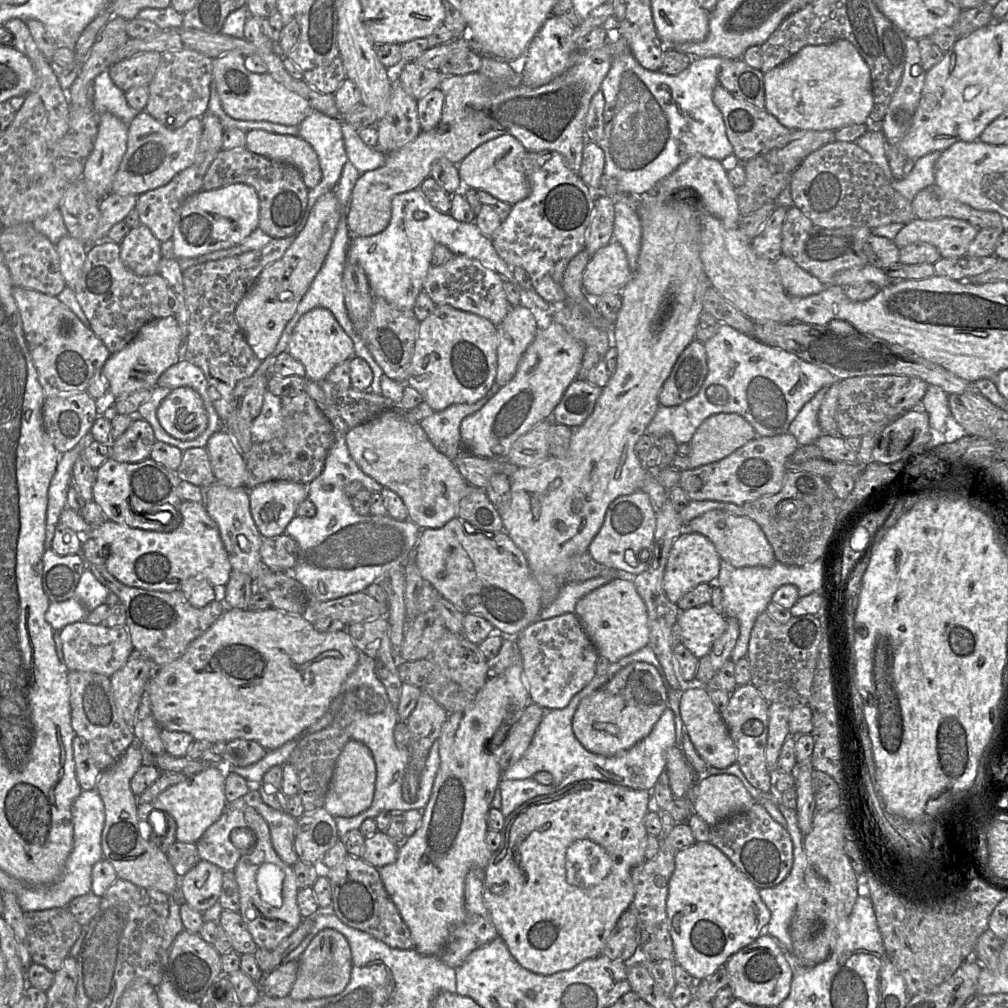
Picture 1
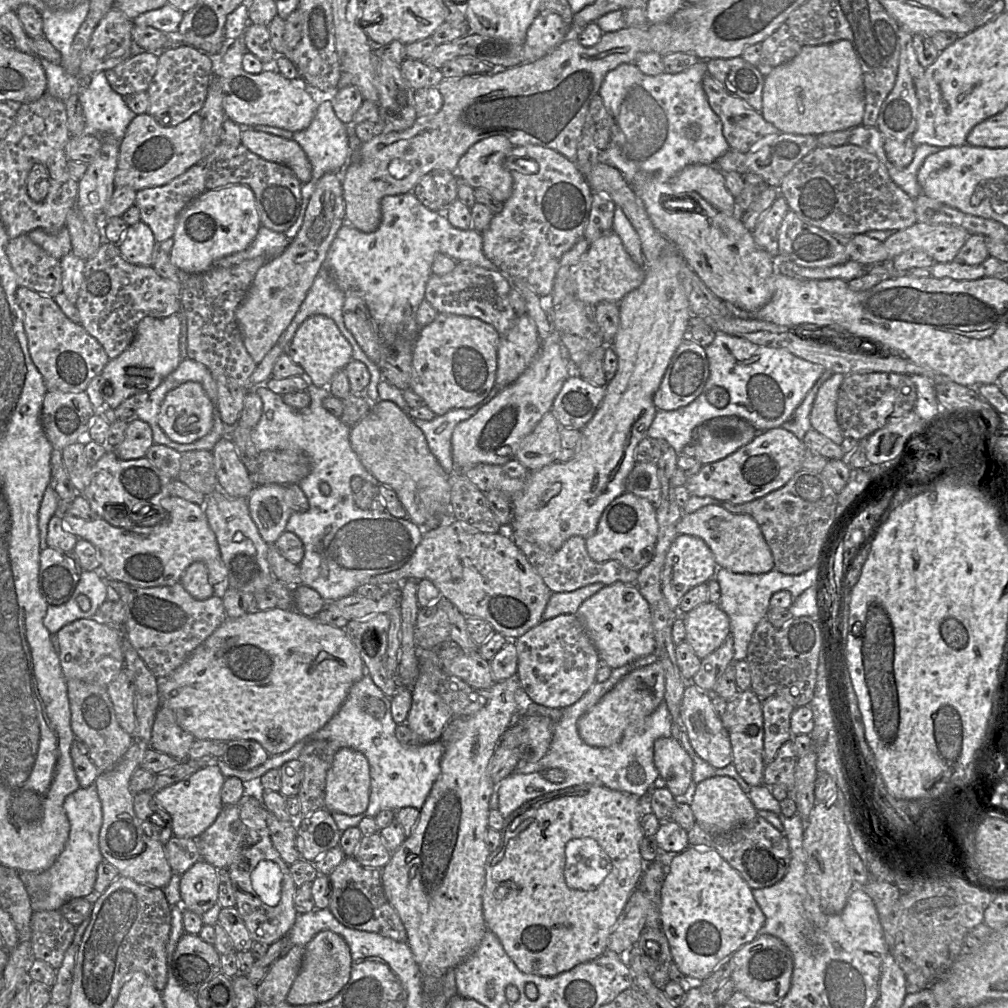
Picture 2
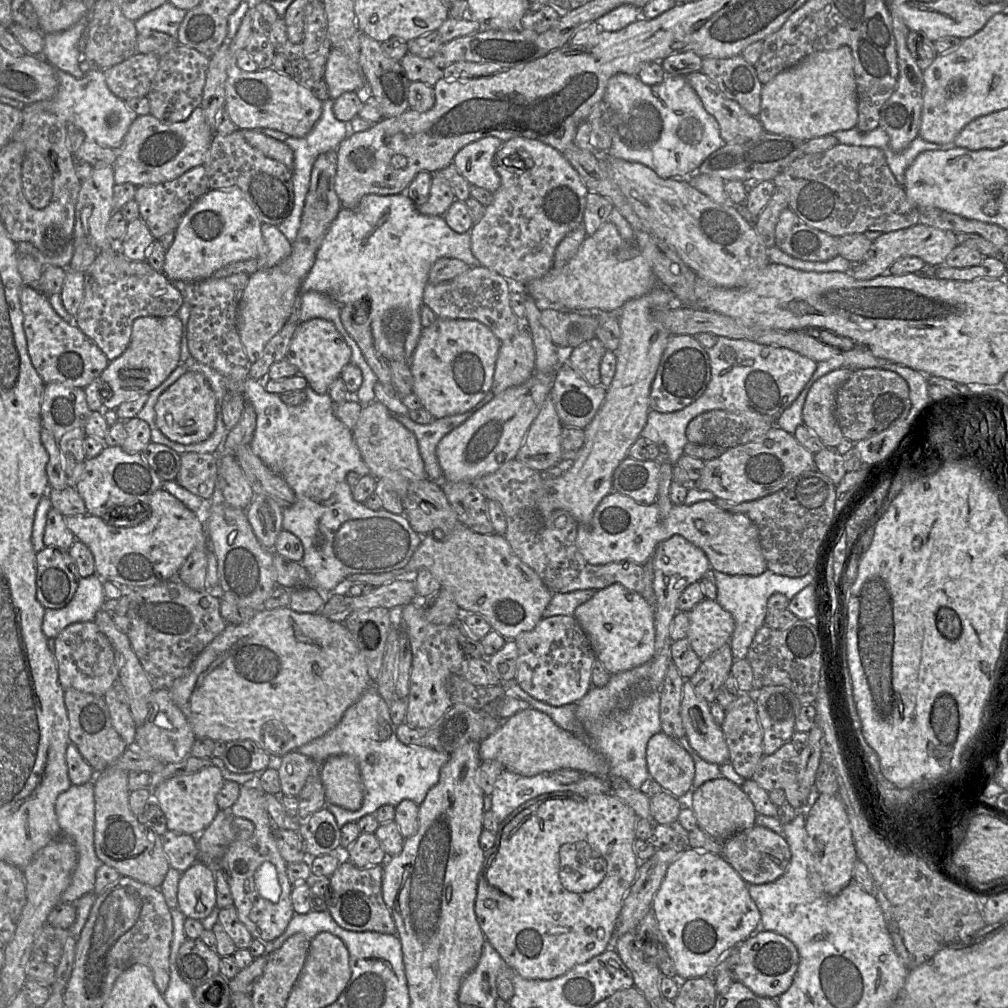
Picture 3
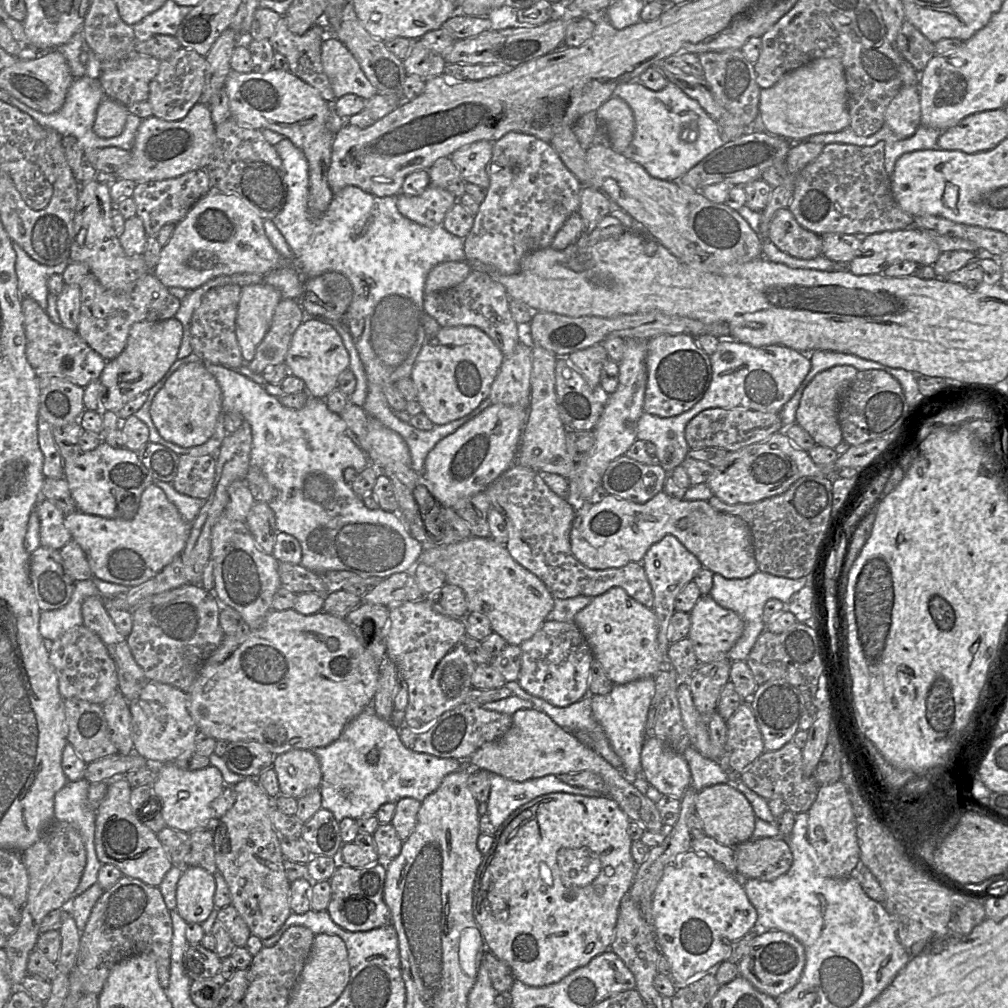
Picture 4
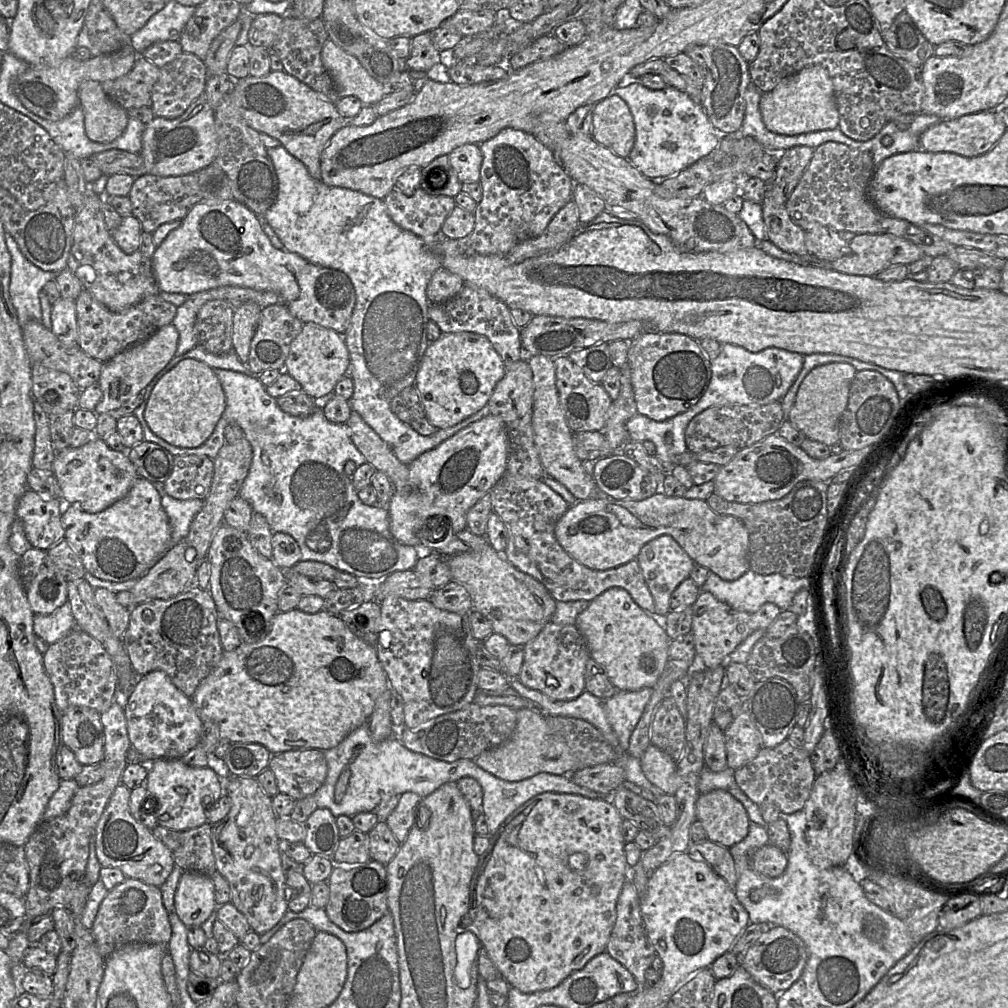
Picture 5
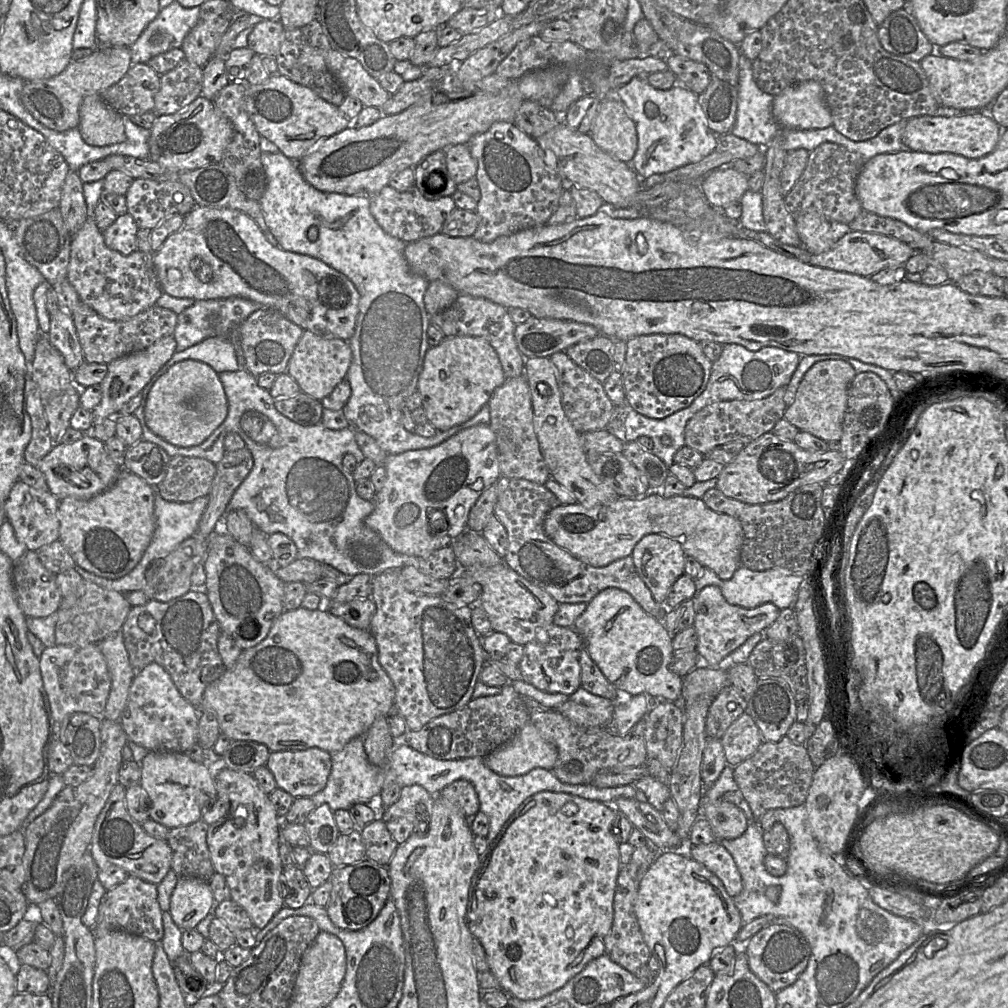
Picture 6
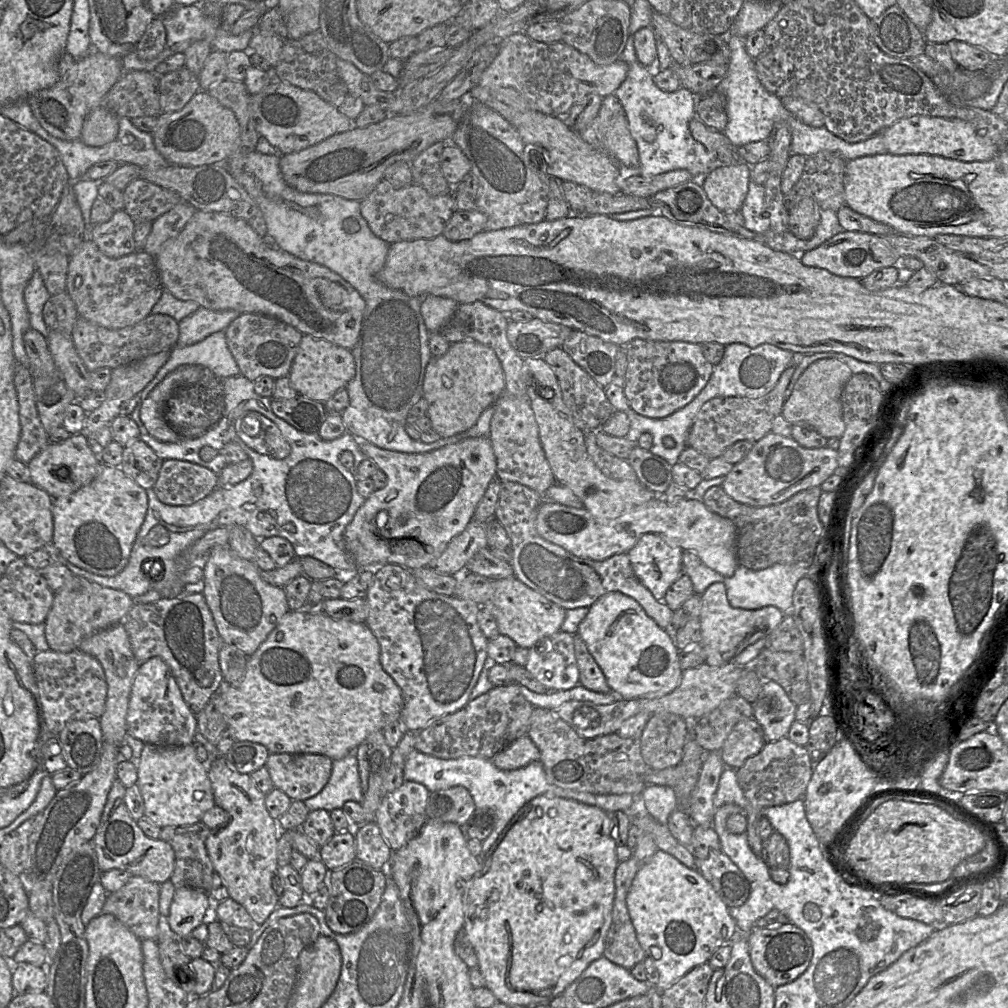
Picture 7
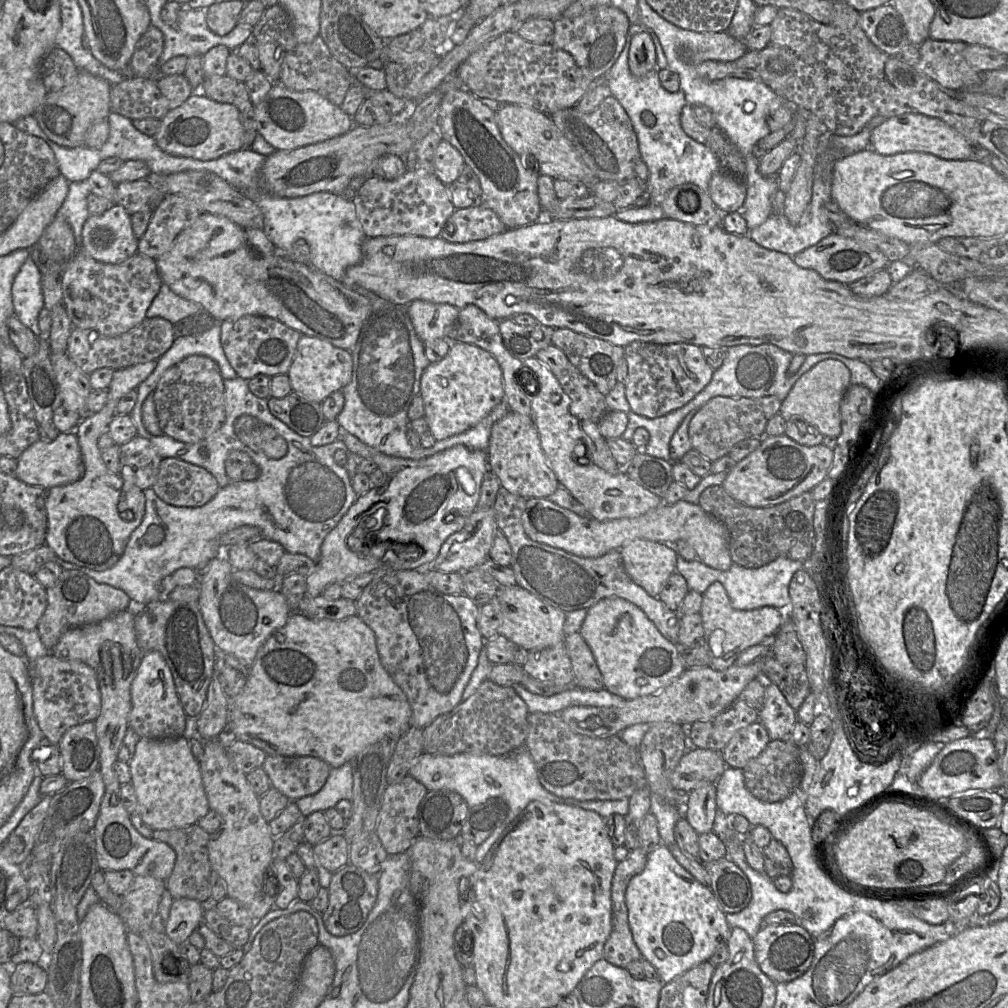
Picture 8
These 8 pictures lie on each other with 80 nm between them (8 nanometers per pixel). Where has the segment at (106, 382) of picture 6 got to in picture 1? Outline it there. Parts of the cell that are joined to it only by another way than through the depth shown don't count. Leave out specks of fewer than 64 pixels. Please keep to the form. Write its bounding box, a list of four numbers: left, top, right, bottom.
[102,316,182,398]

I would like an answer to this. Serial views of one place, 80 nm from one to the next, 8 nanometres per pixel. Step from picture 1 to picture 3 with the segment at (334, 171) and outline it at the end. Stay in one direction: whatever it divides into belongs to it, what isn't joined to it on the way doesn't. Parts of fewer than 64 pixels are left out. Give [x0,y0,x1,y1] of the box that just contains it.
[277,99,349,243]

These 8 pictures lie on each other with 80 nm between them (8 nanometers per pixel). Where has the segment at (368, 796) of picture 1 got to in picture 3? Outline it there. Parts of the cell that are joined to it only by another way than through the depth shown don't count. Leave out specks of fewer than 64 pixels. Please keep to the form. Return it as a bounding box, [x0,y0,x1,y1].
[320,755,364,811]

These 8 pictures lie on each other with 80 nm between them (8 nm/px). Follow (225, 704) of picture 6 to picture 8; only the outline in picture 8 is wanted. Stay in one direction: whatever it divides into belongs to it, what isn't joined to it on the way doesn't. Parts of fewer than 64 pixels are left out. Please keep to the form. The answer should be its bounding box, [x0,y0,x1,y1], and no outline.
[229,612,412,768]

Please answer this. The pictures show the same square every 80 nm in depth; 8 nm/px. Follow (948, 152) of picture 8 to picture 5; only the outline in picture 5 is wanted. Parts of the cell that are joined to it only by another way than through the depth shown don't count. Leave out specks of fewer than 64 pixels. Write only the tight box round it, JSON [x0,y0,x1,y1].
[920,111,1007,157]

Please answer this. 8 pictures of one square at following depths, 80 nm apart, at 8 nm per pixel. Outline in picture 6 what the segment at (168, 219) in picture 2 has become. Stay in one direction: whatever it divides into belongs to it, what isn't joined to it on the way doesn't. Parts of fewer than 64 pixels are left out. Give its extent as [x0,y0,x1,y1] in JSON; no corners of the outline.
[125,179,196,230]

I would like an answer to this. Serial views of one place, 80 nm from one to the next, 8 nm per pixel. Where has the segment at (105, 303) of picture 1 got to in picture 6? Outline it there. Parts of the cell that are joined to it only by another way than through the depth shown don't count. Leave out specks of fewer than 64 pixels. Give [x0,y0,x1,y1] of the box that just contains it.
[72,301,177,364]

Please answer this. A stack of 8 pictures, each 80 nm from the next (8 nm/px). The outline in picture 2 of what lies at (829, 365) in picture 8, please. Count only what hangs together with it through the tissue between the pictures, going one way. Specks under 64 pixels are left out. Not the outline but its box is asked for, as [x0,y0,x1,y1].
[809,373,845,445]

